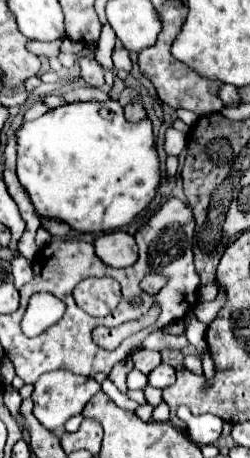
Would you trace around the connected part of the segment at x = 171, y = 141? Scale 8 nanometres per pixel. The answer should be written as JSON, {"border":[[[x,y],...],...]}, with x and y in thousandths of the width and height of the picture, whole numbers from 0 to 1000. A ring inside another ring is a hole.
{"border":[[[676,279],[668,284],[668,301],[660,301],[660,328],[668,328],[668,336],[716,341],[716,332],[740,323],[740,306],[748,306],[740,288]]]}

